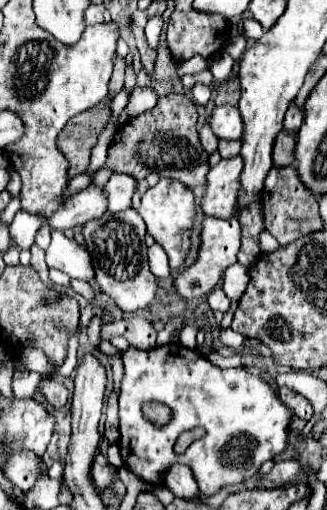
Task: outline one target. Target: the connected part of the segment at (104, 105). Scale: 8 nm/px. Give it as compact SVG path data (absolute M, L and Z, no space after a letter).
M111 100L99 102L99 106L73 116L59 132L59 150L65 154L67 162L71 160L71 170L67 170L67 182L73 176L85 172L85 168L89 166L91 148L95 146L97 136L109 118L109 106Z

